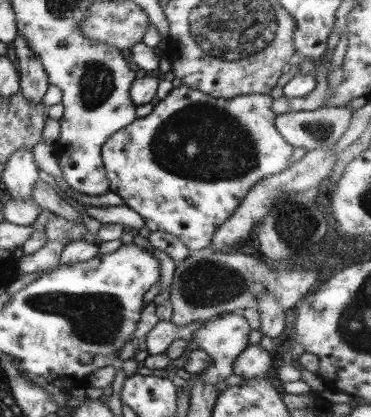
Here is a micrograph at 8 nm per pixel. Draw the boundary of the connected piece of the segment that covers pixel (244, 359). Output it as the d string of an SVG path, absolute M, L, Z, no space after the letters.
M258 344L246 346L232 362L232 373L243 379L253 377L267 378L267 370L271 366L272 354Z

